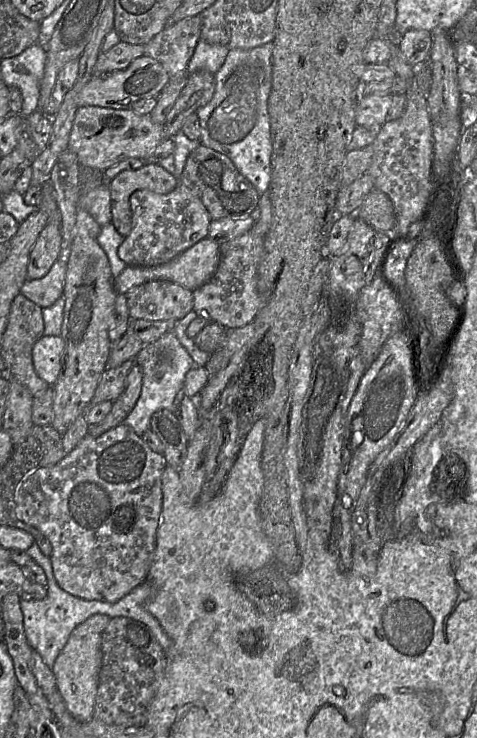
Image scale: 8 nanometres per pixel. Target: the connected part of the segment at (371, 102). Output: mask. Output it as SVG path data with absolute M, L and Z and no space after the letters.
M392 94L361 96L355 112L357 126L381 128L387 121L387 115L392 105L392 100Z

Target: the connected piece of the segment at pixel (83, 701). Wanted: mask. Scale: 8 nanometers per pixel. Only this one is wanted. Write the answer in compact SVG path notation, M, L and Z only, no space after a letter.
M94 614L78 625L72 631L52 667L56 679L56 689L65 701L69 712L79 722L89 722L94 718L99 672L102 664L102 634L110 619L105 614Z

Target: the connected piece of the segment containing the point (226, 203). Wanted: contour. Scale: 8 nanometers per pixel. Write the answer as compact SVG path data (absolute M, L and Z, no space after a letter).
M200 144L188 156L179 182L197 196L211 220L245 218L258 207L260 195L254 185L237 169L225 154Z

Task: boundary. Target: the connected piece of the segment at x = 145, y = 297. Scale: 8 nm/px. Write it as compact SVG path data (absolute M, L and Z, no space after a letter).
M153 280L126 293L131 320L181 320L193 310L193 291L172 281Z

